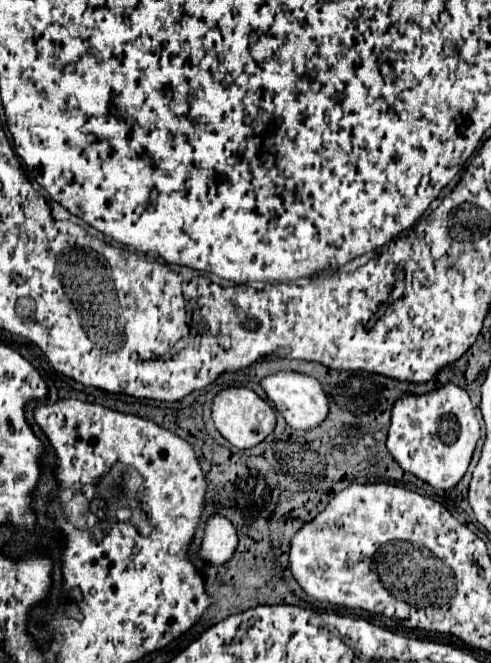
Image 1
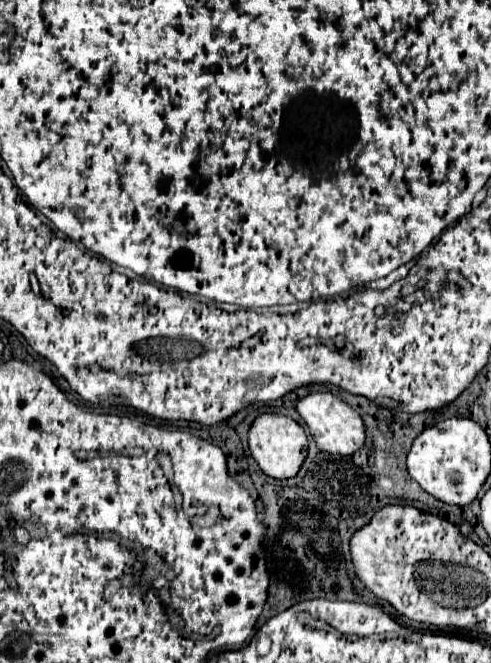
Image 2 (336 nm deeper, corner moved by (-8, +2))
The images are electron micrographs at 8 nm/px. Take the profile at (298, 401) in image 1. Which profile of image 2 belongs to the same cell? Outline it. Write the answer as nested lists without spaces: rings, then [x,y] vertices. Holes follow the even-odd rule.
[[[330,391],[308,393],[306,397],[302,397],[298,401],[296,411],[306,421],[310,435],[314,437],[320,451],[342,455],[342,453],[354,453],[356,449],[362,447],[362,443],[364,443],[364,423],[360,419],[360,415],[348,403],[344,403],[342,399],[338,399]]]

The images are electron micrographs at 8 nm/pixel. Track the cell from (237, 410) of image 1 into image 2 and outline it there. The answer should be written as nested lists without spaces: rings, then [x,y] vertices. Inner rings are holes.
[[[262,413],[254,419],[254,423],[248,429],[248,447],[252,457],[256,459],[258,467],[274,479],[288,479],[298,473],[306,457],[306,445],[308,445],[308,439],[304,429],[292,417],[286,417],[286,415]]]

